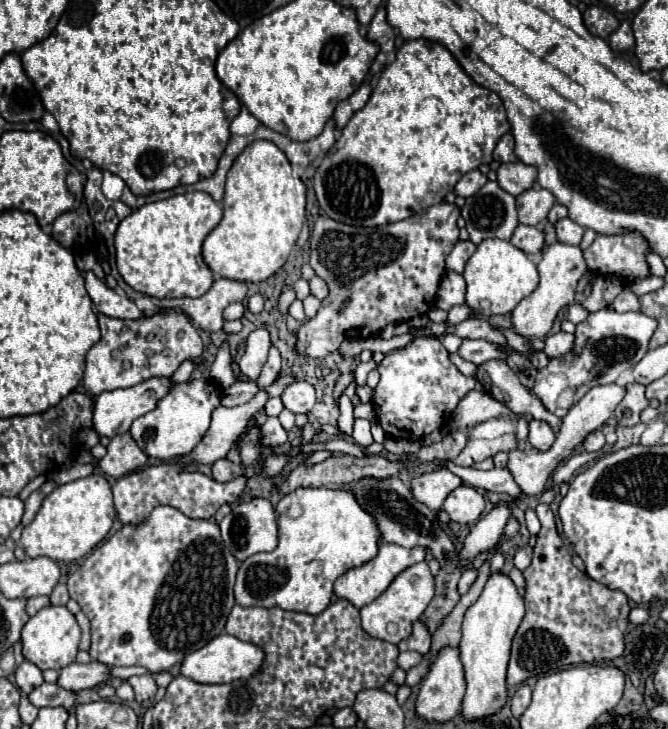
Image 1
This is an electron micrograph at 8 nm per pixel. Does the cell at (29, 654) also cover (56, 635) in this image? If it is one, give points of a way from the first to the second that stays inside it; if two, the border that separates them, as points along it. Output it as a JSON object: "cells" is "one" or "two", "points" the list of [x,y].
{"cells":"one","points":[[44,647]]}

